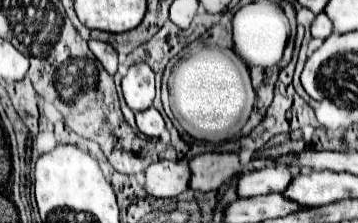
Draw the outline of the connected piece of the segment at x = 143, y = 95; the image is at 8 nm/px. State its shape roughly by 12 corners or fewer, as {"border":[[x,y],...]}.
{"border":[[129,66],[121,88],[131,110],[149,108],[155,98],[153,70]]}

